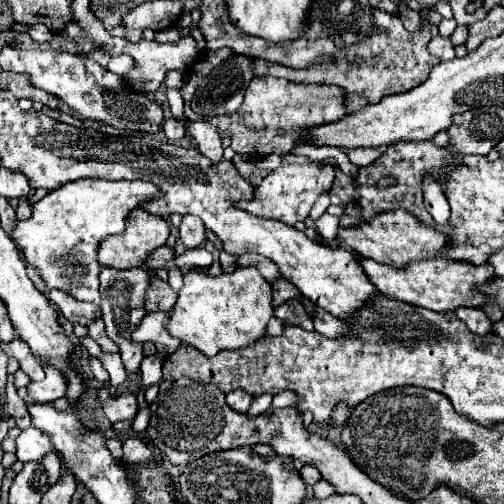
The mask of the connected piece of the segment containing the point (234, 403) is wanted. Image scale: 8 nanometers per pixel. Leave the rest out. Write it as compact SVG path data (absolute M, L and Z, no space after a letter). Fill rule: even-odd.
M232 390L232 392L226 394L226 402L228 402L228 406L230 406L232 410L236 410L236 412L244 412L244 414L246 414L248 408L250 408L252 396L246 394L244 390Z

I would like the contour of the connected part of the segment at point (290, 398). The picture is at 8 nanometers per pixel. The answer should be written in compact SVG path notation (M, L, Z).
M280 392L274 396L270 408L272 410L278 410L278 408L288 408L288 406L294 406L298 402L298 398L292 394L292 392Z

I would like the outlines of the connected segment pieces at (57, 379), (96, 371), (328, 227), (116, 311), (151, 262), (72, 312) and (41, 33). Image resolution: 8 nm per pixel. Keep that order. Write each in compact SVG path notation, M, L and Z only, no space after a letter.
M34 356L42 367L44 372L46 372L46 378L42 382L30 382L26 386L28 390L28 398L30 402L40 402L40 404L48 404L48 402L54 402L56 398L64 396L66 392L66 380L64 376L56 370L56 368L50 368L45 362L42 362L42 359L39 356Z
M90 357L90 368L96 380L100 382L106 382L109 380L109 374L104 369L98 358Z
M326 212L316 221L312 220L312 218L306 218L304 222L306 222L306 226L308 226L310 230L312 230L312 228L318 230L323 238L334 240L336 237L336 227L339 226L339 221L342 217L343 215L340 217L333 216Z
M102 268L102 272L100 272L100 294L102 294L100 310L102 310L102 320L106 324L106 334L118 344L124 368L132 374L136 374L140 370L140 362L144 358L142 346L130 342L130 334L134 332L134 328L140 324L140 320L146 314L144 294L146 294L148 284L150 284L150 276L148 276L146 268L130 268L130 270Z
M160 246L158 250L154 250L150 256L148 256L148 262L146 262L146 268L152 268L152 270L158 270L158 268L168 268L172 266L176 258L176 250L172 246Z
M48 290L46 292L48 300L52 304L56 304L56 308L64 314L64 318L68 322L72 322L74 326L82 324L82 326L90 326L90 322L98 320L100 316L100 310L96 304L90 304L90 302L78 302L74 300L72 296L66 296L64 292L60 290Z
M36 24L35 26L30 26L28 34L30 37L39 43L50 43L55 40L54 36L52 36L52 32L46 28L43 24Z

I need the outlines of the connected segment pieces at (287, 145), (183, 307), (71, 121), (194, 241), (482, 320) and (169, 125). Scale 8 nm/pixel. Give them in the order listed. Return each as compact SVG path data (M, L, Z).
M254 78L250 82L250 90L246 90L246 98L242 102L242 106L228 114L228 118L214 118L212 122L216 124L220 136L230 136L232 138L232 150L244 156L270 156L270 154L288 154L292 152L292 148L296 148L300 144L300 132L320 126L320 124L332 124L336 120L342 120L346 116L346 106L344 106L344 92L340 92L340 88L335 85L320 84L292 84L288 80L280 80L280 78Z
M240 266L236 272L222 276L208 276L190 270L184 274L184 286L178 292L166 328L184 344L194 346L206 356L216 356L222 350L232 352L256 344L256 340L266 336L266 326L272 316L272 284L266 282L254 266Z
M43 106L43 108L42 108L42 112L44 112L44 114L47 114L48 116L52 116L53 118L55 118L56 120L58 120L62 123L65 123L65 124L71 125L71 126L75 126L77 128L83 127L84 122L82 122L82 120L79 120L78 118L74 118L61 111L54 112L54 110L52 110L52 112L48 112L49 110L51 110L51 109L48 108L48 106Z
M184 216L178 228L178 236L186 248L198 248L206 242L206 228L198 216Z
M458 308L456 310L456 316L474 332L474 334L486 334L486 332L490 332L490 326L492 326L492 322L488 320L488 316L484 314L484 310L480 310L480 308Z
M172 118L172 120L168 120L168 122L164 124L164 132L166 132L166 136L168 136L170 140L182 140L182 138L186 136L186 124Z

